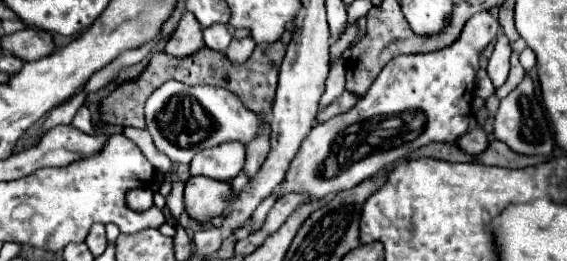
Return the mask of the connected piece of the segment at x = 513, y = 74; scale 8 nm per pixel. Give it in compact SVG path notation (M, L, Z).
M514 51L514 53L512 53L512 69L510 69L508 81L506 81L500 89L496 89L496 97L498 97L498 99L504 99L504 97L522 81L522 77L524 77L524 69L522 69L522 65L518 63L518 53Z

